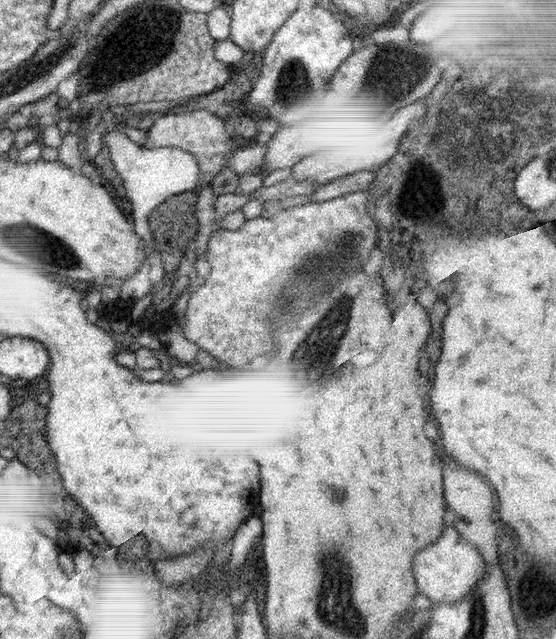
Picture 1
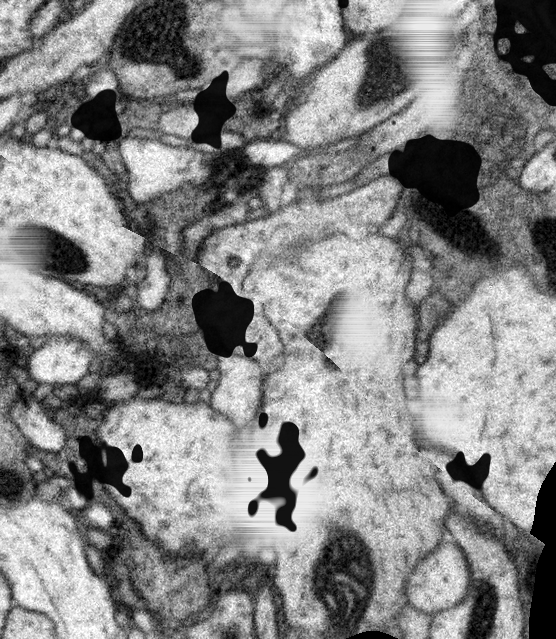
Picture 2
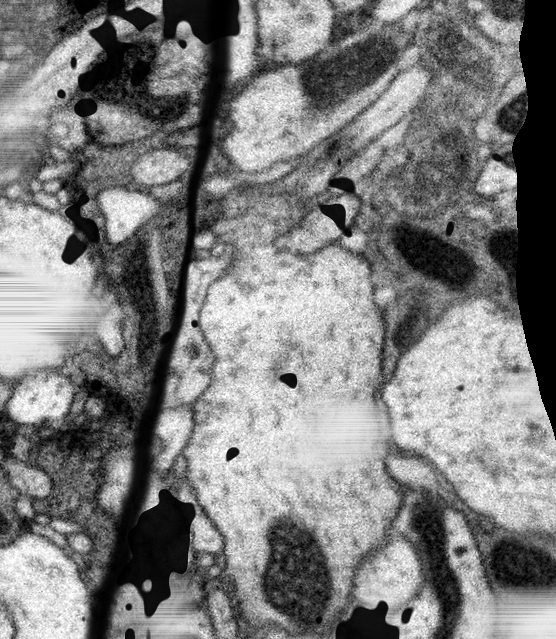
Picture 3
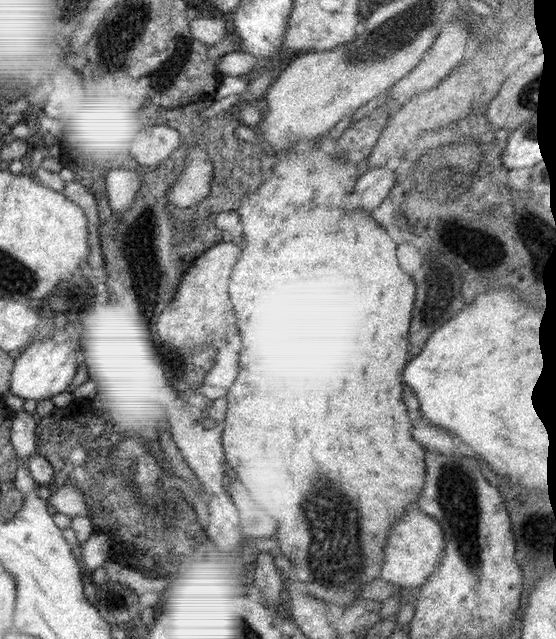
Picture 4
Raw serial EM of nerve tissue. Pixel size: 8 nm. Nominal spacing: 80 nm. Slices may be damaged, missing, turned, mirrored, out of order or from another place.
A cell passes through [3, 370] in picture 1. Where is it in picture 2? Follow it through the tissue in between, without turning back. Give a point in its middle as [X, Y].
[61, 360]

